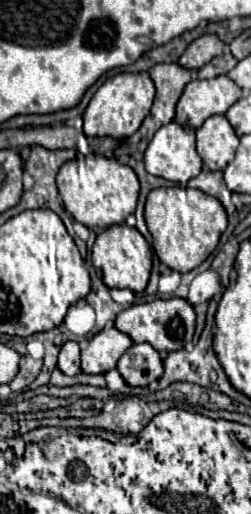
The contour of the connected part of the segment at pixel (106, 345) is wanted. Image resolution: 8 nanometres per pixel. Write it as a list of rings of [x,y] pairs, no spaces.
[[[103,328],[89,340],[87,348],[81,350],[81,370],[85,374],[105,374],[113,370],[131,344],[133,340],[117,328]]]

